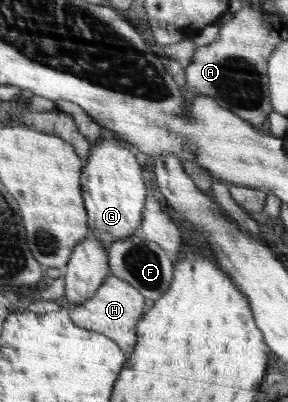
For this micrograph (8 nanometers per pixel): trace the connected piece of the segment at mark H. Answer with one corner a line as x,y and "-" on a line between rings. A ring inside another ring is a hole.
109,274
97,292
83,304
67,307
71,312
72,320
85,330
100,332
114,340
129,356
133,353
136,343
136,324
144,315
145,297
132,285
117,276

